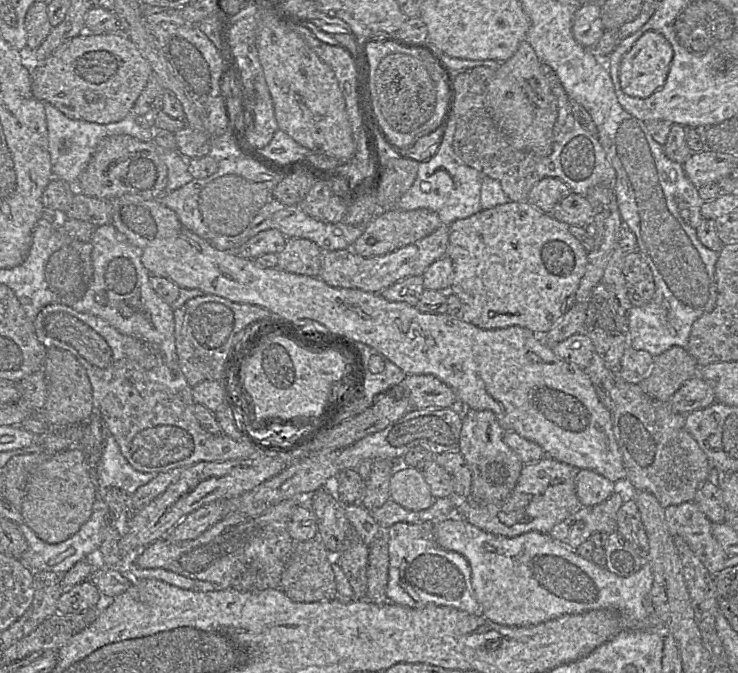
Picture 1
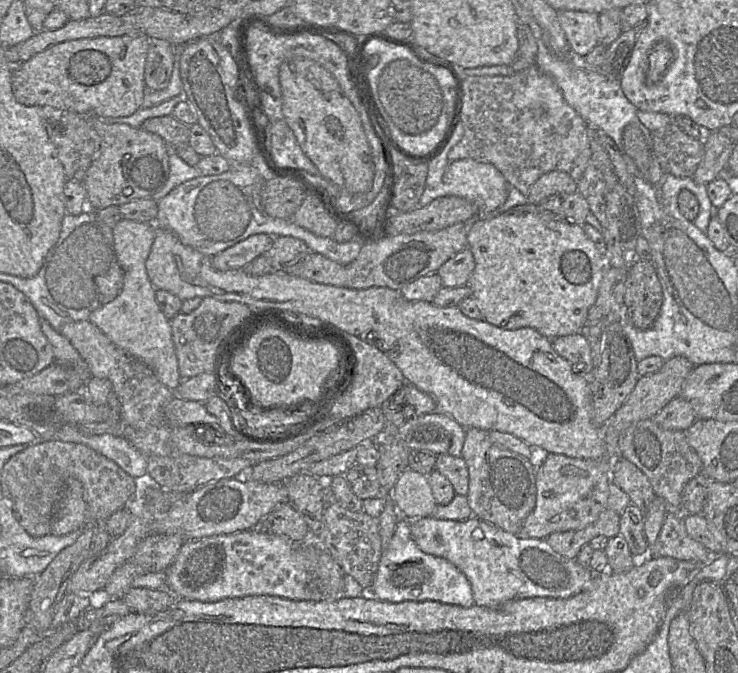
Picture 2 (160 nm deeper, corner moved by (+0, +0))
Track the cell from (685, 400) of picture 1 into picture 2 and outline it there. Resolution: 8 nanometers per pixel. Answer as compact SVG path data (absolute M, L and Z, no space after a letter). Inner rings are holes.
M677 396L662 408L653 420L662 428L686 431L697 417L692 405L681 396Z

